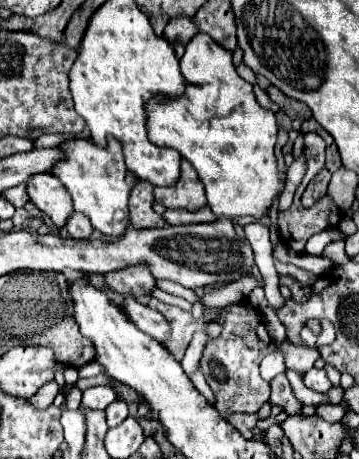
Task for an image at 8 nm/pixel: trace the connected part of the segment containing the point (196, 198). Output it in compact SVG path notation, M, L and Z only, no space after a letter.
M183 160L181 164L179 184L175 184L175 188L155 188L153 194L155 200L165 208L181 208L197 212L207 204L203 184L199 184L199 176L195 176L195 168L191 168L187 160Z

